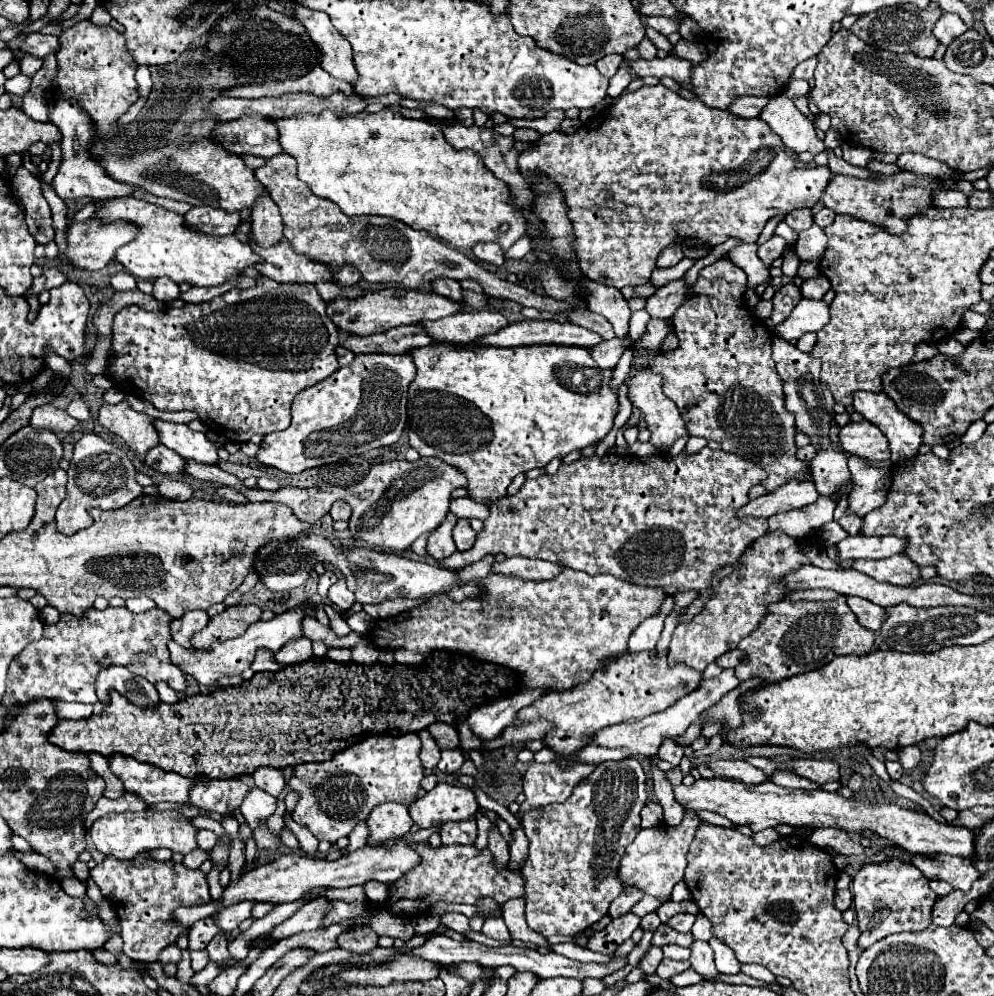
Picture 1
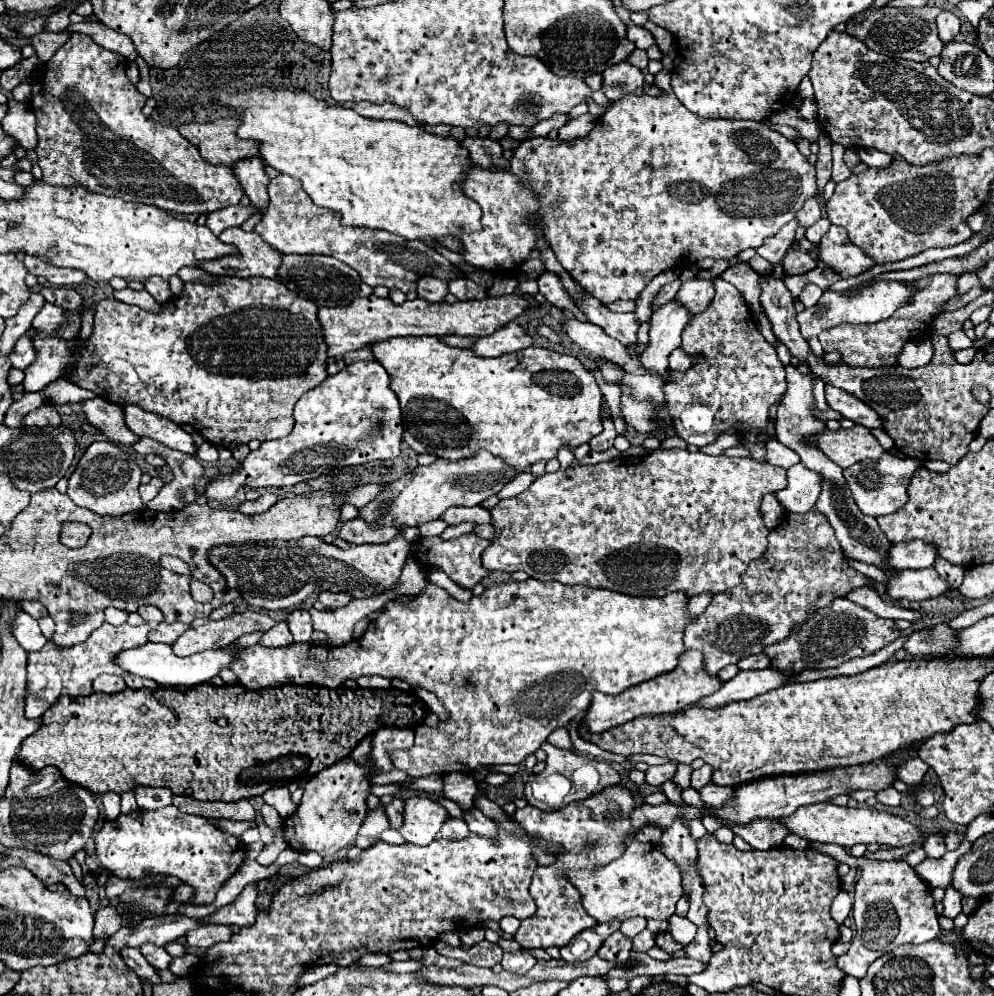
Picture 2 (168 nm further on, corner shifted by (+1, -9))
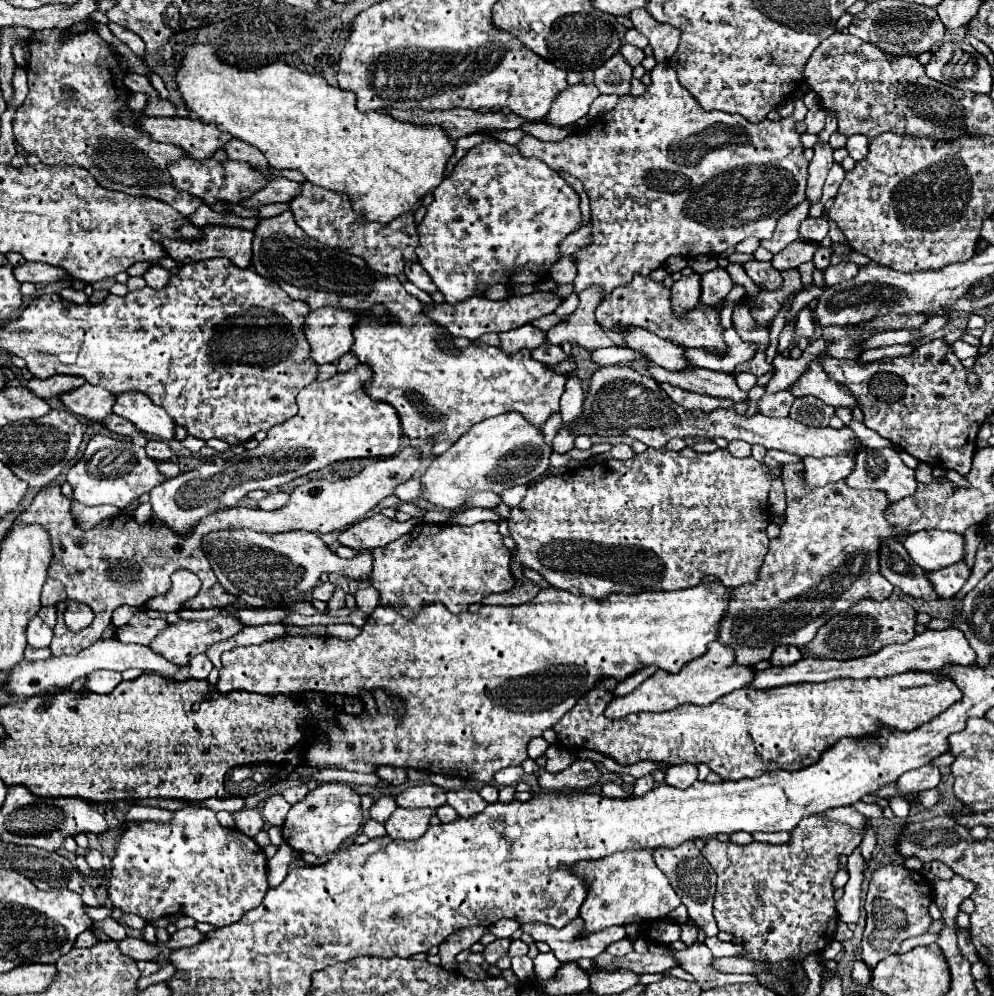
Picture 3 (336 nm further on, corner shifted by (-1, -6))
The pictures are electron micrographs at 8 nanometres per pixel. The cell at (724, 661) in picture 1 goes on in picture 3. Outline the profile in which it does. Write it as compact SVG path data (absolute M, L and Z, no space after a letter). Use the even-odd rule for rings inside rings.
M780 645L772 651L772 657L768 659L772 665L792 665L794 661L798 661L802 655L798 651L798 647L794 645Z

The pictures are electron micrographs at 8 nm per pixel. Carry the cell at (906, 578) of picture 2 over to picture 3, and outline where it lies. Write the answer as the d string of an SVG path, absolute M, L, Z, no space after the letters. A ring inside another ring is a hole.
M958 561L956 565L948 565L944 569L936 569L928 573L928 581L932 581L932 589L940 599L952 599L962 589L968 575L970 569L966 567L966 563Z

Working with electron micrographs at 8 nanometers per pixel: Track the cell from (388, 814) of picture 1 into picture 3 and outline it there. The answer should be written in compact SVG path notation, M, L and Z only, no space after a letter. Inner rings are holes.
M416 785L410 789L404 789L396 797L396 805L404 809L418 809L418 807L442 807L446 805L446 791L438 785Z

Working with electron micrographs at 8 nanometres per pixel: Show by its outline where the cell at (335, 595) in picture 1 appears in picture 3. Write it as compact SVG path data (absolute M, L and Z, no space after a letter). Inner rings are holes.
M320 583L320 585L312 591L314 599L320 599L320 601L330 601L330 599L332 599L332 593L334 593L334 585L332 585L332 583Z

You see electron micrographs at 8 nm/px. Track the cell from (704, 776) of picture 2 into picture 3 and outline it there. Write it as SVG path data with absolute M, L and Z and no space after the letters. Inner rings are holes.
M682 763L666 771L666 783L672 787L688 789L694 781L698 781L698 769L692 763Z

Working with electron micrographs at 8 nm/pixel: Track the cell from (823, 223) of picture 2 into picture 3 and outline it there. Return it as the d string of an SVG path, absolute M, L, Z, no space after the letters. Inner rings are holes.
M818 217L818 219L804 219L800 225L800 237L812 243L820 243L828 235L828 223Z

